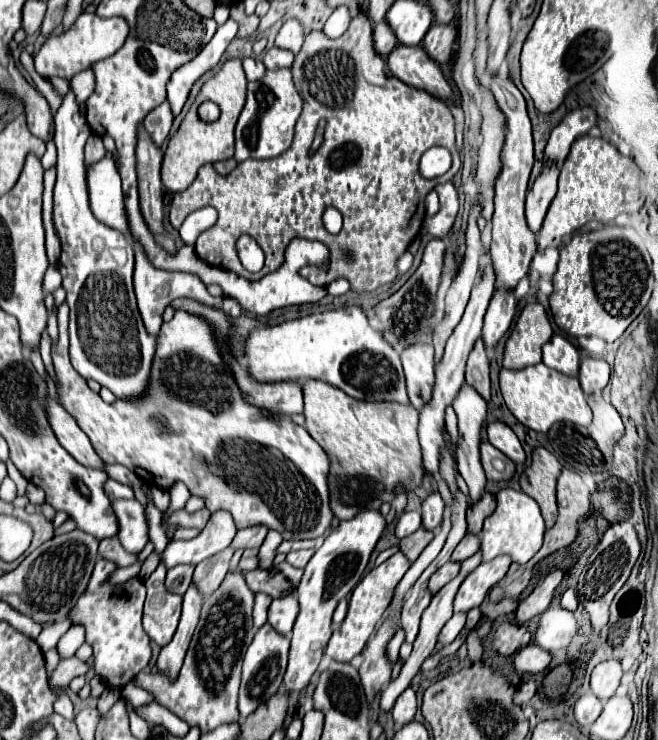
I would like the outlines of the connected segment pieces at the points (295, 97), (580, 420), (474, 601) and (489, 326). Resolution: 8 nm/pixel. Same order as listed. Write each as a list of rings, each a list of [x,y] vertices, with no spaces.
[[[290,69],[268,71],[260,81],[248,83],[246,105],[236,125],[236,161],[272,159],[284,153],[294,139],[294,125],[302,113],[302,97],[292,85]]]
[[[544,363],[526,367],[520,371],[502,369],[500,371],[500,391],[502,391],[502,397],[504,397],[510,413],[522,425],[526,425],[534,431],[546,433],[554,423],[560,423],[560,421],[572,421],[576,425],[590,425],[590,421],[592,421],[592,411],[586,403],[586,397],[580,389],[578,379],[562,375],[560,371],[554,371],[554,369],[546,367]]]
[[[500,555],[488,563],[482,563],[474,569],[474,573],[468,573],[466,581],[462,581],[456,597],[454,597],[454,611],[470,611],[474,607],[480,607],[484,601],[486,593],[504,579],[508,567],[510,567],[510,557]]]
[[[512,289],[496,291],[494,297],[490,299],[482,329],[482,339],[488,349],[492,349],[500,341],[500,337],[510,329],[514,313],[516,313],[516,293]]]

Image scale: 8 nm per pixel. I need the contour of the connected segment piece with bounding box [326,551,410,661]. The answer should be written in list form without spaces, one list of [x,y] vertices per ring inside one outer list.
[[[398,551],[398,553],[394,553],[388,561],[384,561],[384,563],[378,565],[376,569],[372,569],[372,571],[356,585],[356,589],[352,591],[350,603],[348,603],[348,615],[346,615],[346,619],[342,621],[340,629],[336,629],[336,631],[332,633],[332,639],[330,639],[328,647],[326,647],[326,655],[328,655],[330,659],[334,659],[334,661],[350,661],[354,655],[358,655],[358,653],[364,649],[368,637],[374,633],[376,625],[378,625],[380,619],[382,619],[382,613],[386,611],[386,607],[388,607],[388,603],[390,603],[390,599],[392,599],[392,591],[394,591],[396,583],[402,579],[402,575],[408,571],[408,567],[410,567],[410,561],[404,557],[404,553]]]

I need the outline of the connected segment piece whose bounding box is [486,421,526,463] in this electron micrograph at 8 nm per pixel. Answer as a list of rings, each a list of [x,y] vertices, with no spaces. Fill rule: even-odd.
[[[494,421],[486,427],[488,433],[488,441],[500,449],[504,455],[508,455],[514,463],[524,463],[526,461],[526,453],[518,441],[518,437],[514,435],[514,431],[502,423],[502,421]]]

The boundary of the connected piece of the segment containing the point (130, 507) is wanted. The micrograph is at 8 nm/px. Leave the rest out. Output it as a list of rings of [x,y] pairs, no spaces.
[[[118,499],[112,505],[114,505],[114,513],[118,517],[118,523],[120,523],[118,539],[120,539],[122,547],[128,553],[138,555],[150,541],[142,503],[138,503],[136,499],[130,499],[130,501]]]

